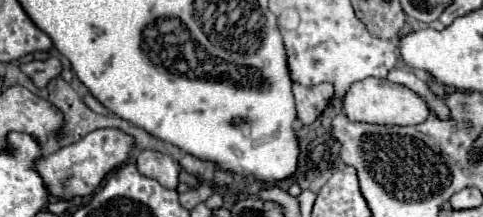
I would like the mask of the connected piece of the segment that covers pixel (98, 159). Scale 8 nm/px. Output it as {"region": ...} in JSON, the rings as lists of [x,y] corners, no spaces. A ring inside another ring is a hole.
{"region":[[[96,129],[88,133],[84,139],[78,143],[72,143],[68,147],[58,149],[56,153],[44,157],[38,161],[36,169],[46,181],[48,191],[58,197],[58,199],[72,199],[72,197],[82,197],[82,195],[92,195],[102,179],[118,165],[126,163],[136,147],[136,139],[120,129]]]}

